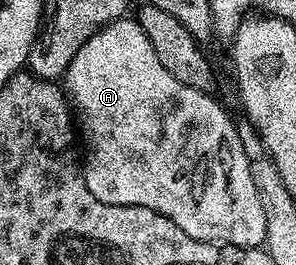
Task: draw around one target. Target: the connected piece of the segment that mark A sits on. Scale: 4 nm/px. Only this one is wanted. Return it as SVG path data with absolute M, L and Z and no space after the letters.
M122 16L109 22L99 32L95 32L95 36L91 36L91 40L87 40L87 44L83 44L83 48L79 48L79 52L75 52L63 79L63 89L71 103L76 125L79 127L80 141L83 146L83 141L85 141L85 146L89 149L89 159L84 159L83 162L83 173L87 188L91 188L91 196L95 196L95 200L103 200L103 204L112 206L151 208L155 212L167 216L167 220L171 220L176 226L183 228L183 232L187 232L187 236L191 236L195 240L242 248L257 248L264 243L267 220L263 212L263 204L259 204L255 184L251 180L251 168L247 156L243 152L243 144L239 144L237 122L229 119L228 112L212 98L214 96L212 93L196 90L175 80L175 76L171 76L171 72L167 72L167 68L163 68L163 64L159 64L159 56L155 56L155 48L151 48L151 40L147 40L143 28L136 20L129 16Z

